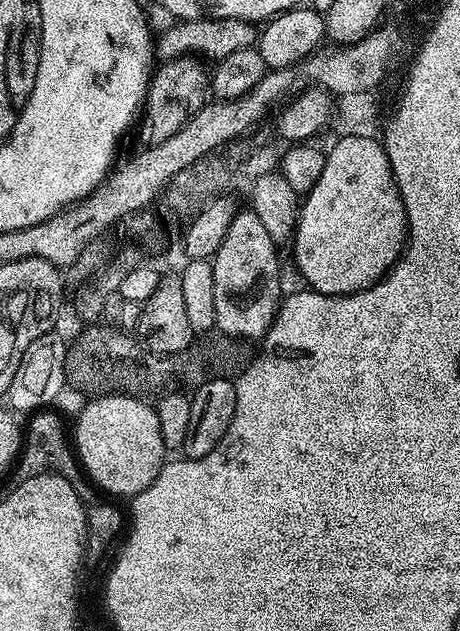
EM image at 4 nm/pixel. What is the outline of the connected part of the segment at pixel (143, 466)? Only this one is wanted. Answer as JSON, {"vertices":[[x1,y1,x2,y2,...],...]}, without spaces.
{"vertices":[[101,396,92,399,91,404,83,408,75,428,73,424,73,448,82,471,91,475,95,484,100,484,107,492,115,496,134,498,138,492,145,490,157,478,165,463,165,449,161,438,161,426,157,422,154,407,146,400,132,396]]}

